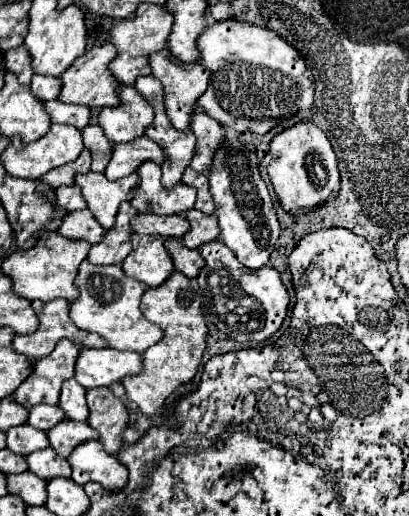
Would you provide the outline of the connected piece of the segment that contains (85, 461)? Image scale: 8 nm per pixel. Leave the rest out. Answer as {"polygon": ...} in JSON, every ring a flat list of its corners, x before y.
{"polygon":[[89,440,75,448,69,456,73,468,73,480,81,486,87,482,101,484,107,492,119,492,127,484,127,468,105,448,99,440]]}

